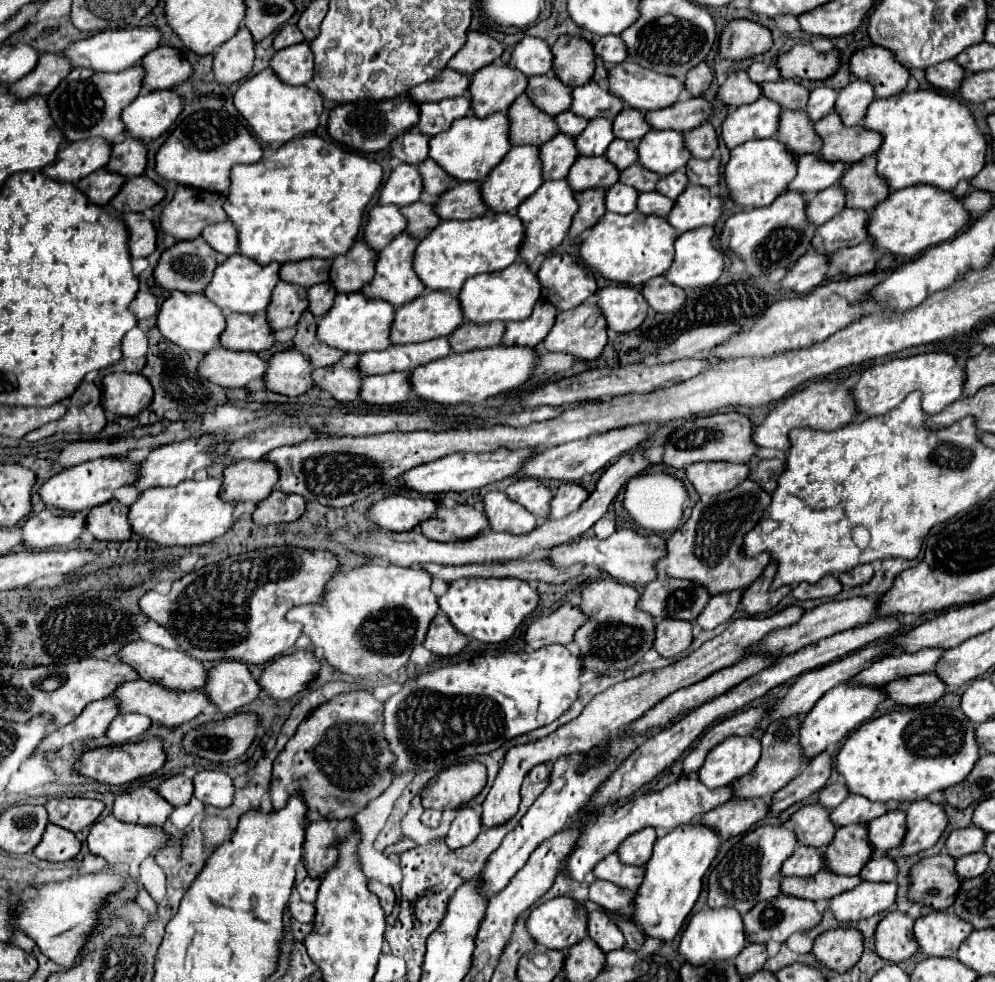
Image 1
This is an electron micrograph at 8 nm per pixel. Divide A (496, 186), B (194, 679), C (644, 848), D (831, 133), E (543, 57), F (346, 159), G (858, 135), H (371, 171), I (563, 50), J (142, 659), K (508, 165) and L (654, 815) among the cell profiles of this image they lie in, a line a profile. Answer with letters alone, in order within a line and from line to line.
A K
B J
C
D G
E
F H
I
L

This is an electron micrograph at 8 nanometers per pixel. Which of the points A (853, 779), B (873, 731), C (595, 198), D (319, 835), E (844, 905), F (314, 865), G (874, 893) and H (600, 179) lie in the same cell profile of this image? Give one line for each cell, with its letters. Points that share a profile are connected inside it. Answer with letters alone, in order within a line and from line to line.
A B
C
D F
E G
H

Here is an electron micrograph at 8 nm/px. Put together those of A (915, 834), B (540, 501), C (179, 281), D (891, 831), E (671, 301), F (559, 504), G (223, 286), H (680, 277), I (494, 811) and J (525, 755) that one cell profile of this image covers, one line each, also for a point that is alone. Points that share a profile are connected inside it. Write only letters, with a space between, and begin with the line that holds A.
A
B
C
D
E
F
G
H
I J

